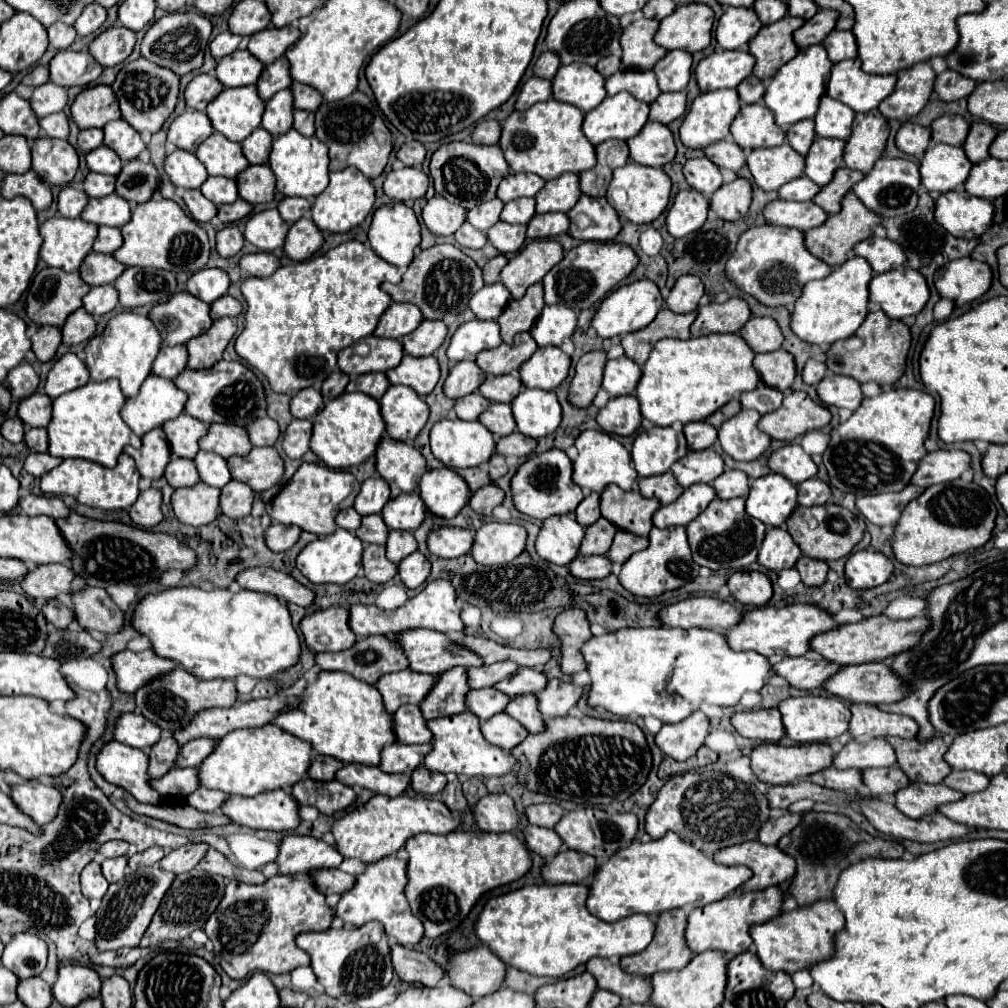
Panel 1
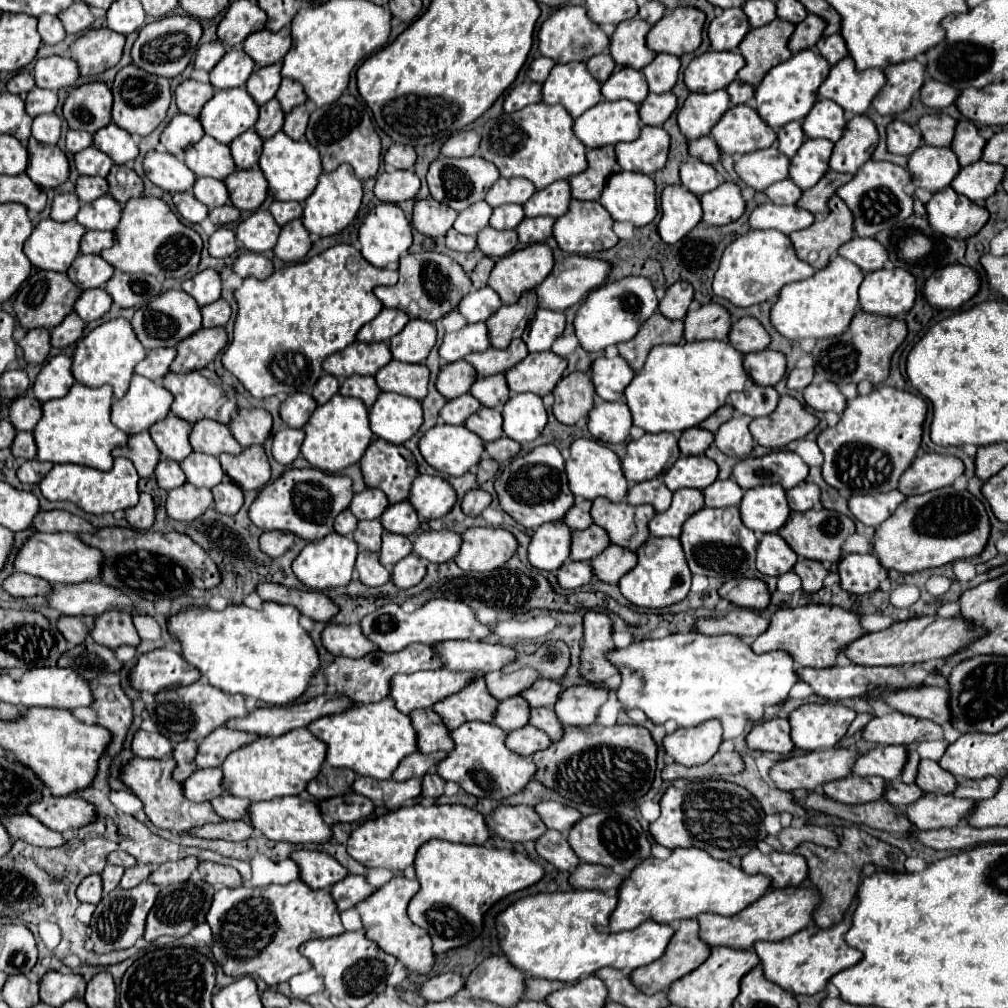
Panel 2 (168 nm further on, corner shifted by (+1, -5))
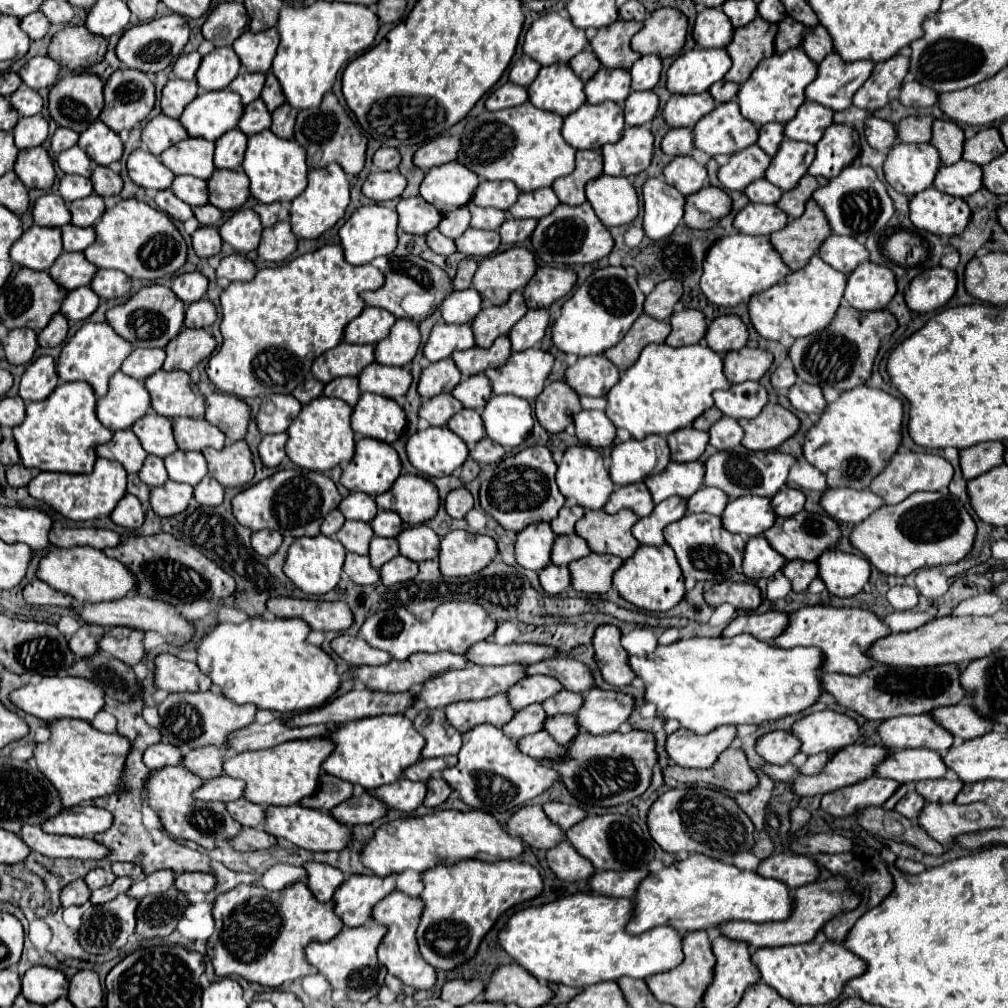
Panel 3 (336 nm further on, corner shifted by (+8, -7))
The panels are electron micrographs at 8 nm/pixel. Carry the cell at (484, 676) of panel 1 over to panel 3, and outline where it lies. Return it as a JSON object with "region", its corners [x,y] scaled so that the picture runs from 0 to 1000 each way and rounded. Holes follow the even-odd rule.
{"region":[[[527,670],[523,674],[519,674],[519,678],[511,678],[511,682],[507,682],[507,686],[503,686],[503,693],[507,693],[507,701],[511,703],[519,703],[525,697],[537,697],[543,691],[551,689],[553,686],[557,686],[557,678],[551,672],[543,672],[543,670]]]}

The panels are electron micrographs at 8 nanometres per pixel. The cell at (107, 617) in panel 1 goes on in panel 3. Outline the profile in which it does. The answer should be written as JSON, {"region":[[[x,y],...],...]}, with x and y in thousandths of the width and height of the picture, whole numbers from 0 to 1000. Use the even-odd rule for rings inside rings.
{"region":[[[108,622],[98,636],[98,644],[126,660],[134,660],[144,648],[140,634],[142,626],[134,626],[130,622]]]}

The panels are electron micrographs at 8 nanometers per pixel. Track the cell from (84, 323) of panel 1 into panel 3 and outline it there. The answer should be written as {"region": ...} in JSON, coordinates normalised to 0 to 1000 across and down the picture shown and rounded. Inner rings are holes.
{"region":[[[55,311],[55,314],[51,314],[49,322],[39,330],[39,334],[37,334],[39,342],[41,344],[57,344],[66,336],[66,328],[68,328],[66,316],[61,311]]]}

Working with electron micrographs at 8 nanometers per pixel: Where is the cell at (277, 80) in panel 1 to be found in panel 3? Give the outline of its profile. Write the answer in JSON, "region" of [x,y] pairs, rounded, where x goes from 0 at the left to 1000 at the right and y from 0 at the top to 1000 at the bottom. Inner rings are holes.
{"region":[[[239,70],[235,74],[235,78],[227,84],[227,88],[233,90],[233,92],[237,92],[241,104],[245,104],[245,102],[257,98],[257,94],[261,90],[261,82],[263,82],[263,74],[261,72],[245,72],[245,70]]]}

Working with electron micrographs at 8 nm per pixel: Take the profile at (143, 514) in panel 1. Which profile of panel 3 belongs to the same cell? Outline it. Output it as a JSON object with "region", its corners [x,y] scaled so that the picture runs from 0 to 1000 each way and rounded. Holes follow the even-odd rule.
{"region":[[[124,491],[116,503],[112,505],[110,509],[110,515],[114,521],[118,523],[124,523],[124,525],[138,525],[142,521],[142,515],[144,515],[144,509],[140,505],[140,499],[134,491]]]}

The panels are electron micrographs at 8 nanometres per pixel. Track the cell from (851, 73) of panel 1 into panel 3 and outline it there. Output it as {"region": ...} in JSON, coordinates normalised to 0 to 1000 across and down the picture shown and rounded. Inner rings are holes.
{"region":[[[830,53],[820,55],[813,63],[813,72],[809,80],[799,88],[803,100],[814,102],[826,110],[838,110],[846,102],[848,90],[862,78],[866,70],[866,63],[848,61],[838,63]]]}

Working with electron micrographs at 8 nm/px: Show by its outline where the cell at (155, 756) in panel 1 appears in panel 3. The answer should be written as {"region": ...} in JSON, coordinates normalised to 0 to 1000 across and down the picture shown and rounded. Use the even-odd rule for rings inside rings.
{"region":[[[199,741],[193,745],[188,745],[182,751],[182,759],[191,767],[197,769],[201,775],[217,771],[221,765],[221,753],[225,749],[223,741]]]}

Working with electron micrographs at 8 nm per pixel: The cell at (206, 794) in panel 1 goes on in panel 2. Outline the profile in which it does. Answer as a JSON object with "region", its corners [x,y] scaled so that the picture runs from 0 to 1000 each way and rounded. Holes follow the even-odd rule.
{"region":[[[220,789],[214,791],[212,795],[212,803],[218,807],[220,813],[232,813],[232,814],[246,814],[246,801],[248,801],[248,793],[238,793],[232,789]]]}

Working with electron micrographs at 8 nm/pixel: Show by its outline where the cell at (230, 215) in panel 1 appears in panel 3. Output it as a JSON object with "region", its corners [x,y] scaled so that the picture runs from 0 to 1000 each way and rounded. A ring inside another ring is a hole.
{"region":[[[199,203],[199,205],[193,205],[191,211],[193,211],[195,219],[197,219],[199,223],[203,223],[203,225],[213,223],[213,221],[221,215],[219,207],[215,207],[215,205],[211,205],[211,203]]]}

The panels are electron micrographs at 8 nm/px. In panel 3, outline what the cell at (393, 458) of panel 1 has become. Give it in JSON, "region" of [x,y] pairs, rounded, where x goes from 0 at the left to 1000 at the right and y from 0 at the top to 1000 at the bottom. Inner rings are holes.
{"region":[[[358,434],[352,439],[350,457],[340,465],[338,479],[348,489],[360,487],[364,491],[378,491],[388,485],[396,469],[398,455],[388,441]]]}

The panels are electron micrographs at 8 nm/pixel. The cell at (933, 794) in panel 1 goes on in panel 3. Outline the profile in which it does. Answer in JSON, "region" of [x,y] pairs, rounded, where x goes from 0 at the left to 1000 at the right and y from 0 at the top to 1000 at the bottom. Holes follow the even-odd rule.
{"region":[[[918,797],[910,814],[916,824],[920,824],[938,840],[945,838],[945,832],[953,826],[965,826],[995,818],[995,814],[977,797]]]}

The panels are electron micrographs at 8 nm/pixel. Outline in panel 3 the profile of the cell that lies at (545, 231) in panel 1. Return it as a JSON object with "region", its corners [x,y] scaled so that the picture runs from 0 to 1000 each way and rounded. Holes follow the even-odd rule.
{"region":[[[505,215],[495,227],[497,239],[507,241],[507,243],[519,241],[523,235],[527,235],[527,231],[531,229],[533,221],[535,219],[531,219],[531,217],[509,217],[509,215]]]}

